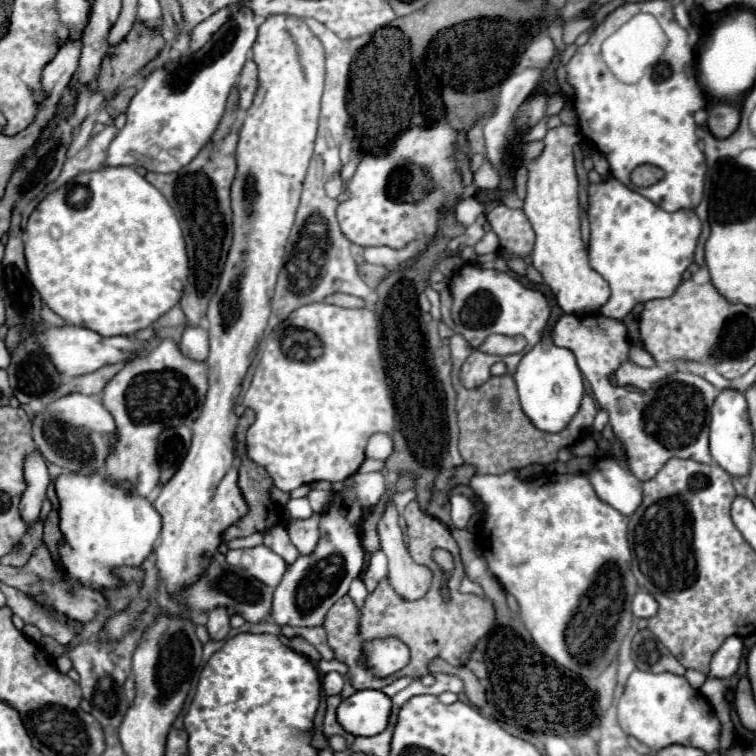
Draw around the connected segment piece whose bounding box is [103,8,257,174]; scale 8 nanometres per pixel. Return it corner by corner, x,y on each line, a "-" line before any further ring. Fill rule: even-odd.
237,8
237,12
233,12
233,16
229,16
229,22
225,22
213,34
213,40
209,40
209,44
205,44
199,52
189,54
189,56
181,58
177,64
171,64
167,68
153,70
149,74
147,82
143,84
143,88
137,90
137,94
133,96
133,100
127,108
127,122
121,128
121,132
115,136
115,140
109,144
103,166
135,164
135,166
143,166
151,172
167,174
167,172
177,172
179,168
189,164
199,154
199,150
211,140
211,136
223,116
227,96
229,96
231,88
235,86
245,60
249,58
255,38
257,38
255,14
249,12
249,8
-
155,146
157,146
157,156
151,156
149,148
155,148

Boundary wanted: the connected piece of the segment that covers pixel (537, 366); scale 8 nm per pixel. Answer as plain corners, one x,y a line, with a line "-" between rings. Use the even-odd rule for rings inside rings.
545,334
539,344
535,344
519,362
515,374
515,384
521,400
521,408
527,418
543,432
561,432
571,418
577,414
583,398
583,376
577,368
573,352
559,348

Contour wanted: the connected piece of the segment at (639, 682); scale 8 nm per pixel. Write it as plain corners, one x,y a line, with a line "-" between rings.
633,670
625,684
625,692
619,698
617,718
629,736
635,736
653,752
671,744
695,746
707,754
719,748
721,722
717,720
713,706
707,702
707,698
703,698
699,690
691,688
683,676
671,672
653,674

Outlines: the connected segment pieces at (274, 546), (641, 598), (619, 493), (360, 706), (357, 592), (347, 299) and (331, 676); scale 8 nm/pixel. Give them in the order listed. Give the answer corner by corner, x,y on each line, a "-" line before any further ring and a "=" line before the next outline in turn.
273,526
269,532
265,532
265,546
279,554
287,564
293,564
299,556
299,550
289,540
285,526
=
637,592
633,598
633,614
637,618
651,618
657,614
657,600
649,592
=
601,458
589,470
589,480
599,498
625,516
631,516
641,504
641,480
615,458
=
359,690
343,700
337,718
353,736
375,736
387,728
391,716
391,698
381,690
=
357,578
357,580
351,584
349,596
351,596
351,600
355,602
355,606
357,606
357,608
361,608
361,606
363,606
363,602
365,602
365,598
367,598
367,588
365,588
365,584
363,584
363,580
361,580
361,578
=
333,294
325,302
335,304
335,306
343,306
343,308
363,308
365,306
365,302
361,298
349,296
349,294
=
329,672
329,674
323,676
323,690
329,696
331,694
341,694
343,684
345,684
345,678
339,672

